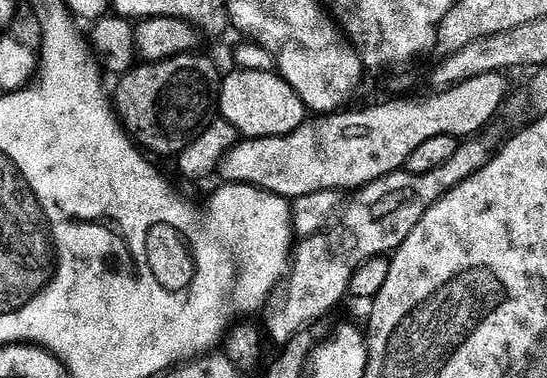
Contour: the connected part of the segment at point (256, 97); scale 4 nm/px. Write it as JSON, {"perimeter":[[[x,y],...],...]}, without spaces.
{"perimeter":[[[233,70],[233,75],[225,74],[220,85],[219,114],[241,136],[249,139],[269,139],[275,135],[289,135],[294,133],[306,121],[306,108],[304,102],[298,97],[298,93],[275,70],[268,72],[252,72]]]}

